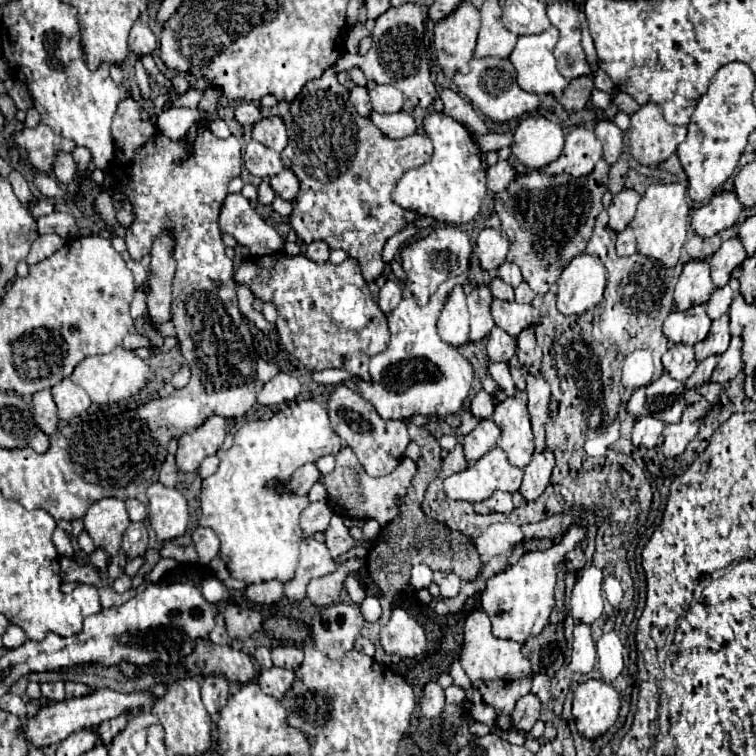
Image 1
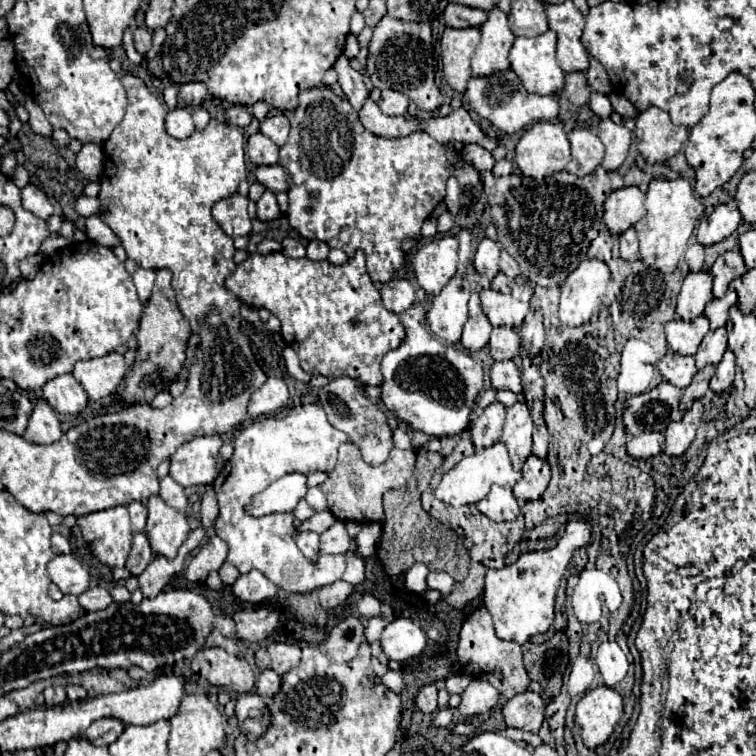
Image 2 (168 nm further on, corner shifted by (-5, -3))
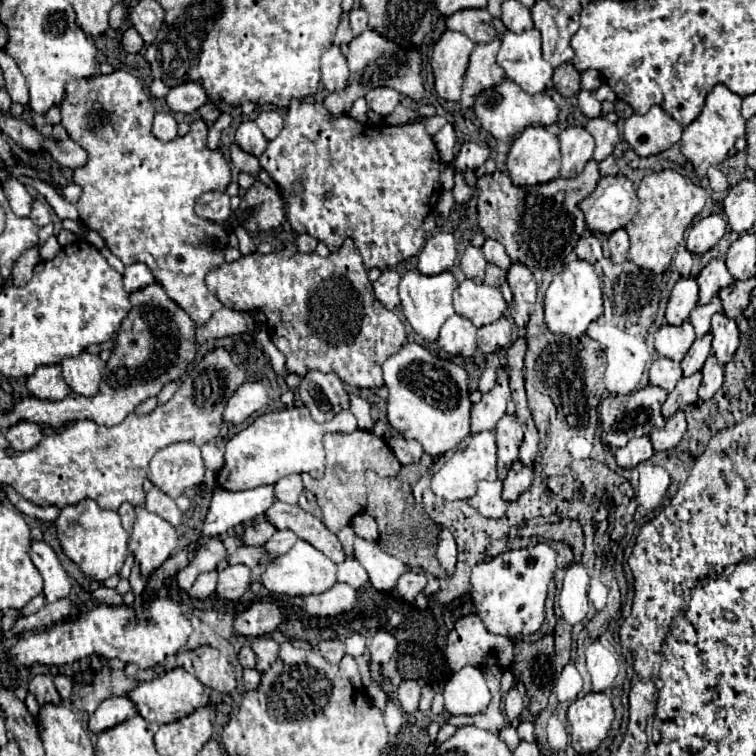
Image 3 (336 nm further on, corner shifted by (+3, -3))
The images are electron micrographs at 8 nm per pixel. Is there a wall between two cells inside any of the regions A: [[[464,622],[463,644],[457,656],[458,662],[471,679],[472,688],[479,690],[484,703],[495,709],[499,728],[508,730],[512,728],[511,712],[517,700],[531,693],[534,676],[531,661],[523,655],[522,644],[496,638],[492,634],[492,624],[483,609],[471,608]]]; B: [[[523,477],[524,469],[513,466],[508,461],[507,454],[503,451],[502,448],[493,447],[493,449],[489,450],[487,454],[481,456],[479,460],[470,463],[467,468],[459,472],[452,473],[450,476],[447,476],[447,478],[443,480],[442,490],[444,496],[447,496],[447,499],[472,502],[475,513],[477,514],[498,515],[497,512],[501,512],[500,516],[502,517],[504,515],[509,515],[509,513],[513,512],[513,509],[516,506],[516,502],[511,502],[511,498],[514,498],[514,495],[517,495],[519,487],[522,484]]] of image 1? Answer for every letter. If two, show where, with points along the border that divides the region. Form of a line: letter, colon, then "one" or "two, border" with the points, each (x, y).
A: one
B: two, border (513, 495), (509, 491), (497, 489), (485, 499), (472, 503)

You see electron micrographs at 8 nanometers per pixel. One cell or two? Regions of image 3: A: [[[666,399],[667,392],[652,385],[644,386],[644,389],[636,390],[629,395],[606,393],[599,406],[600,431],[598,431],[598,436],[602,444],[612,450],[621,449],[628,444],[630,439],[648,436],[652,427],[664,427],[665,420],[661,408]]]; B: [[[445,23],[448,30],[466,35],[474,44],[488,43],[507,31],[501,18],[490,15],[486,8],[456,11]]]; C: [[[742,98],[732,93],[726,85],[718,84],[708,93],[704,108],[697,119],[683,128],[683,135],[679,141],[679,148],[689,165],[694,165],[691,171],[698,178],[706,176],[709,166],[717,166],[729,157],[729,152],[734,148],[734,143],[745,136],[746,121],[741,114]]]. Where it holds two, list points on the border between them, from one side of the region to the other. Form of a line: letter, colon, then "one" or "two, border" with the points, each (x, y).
A: one
B: one
C: one

